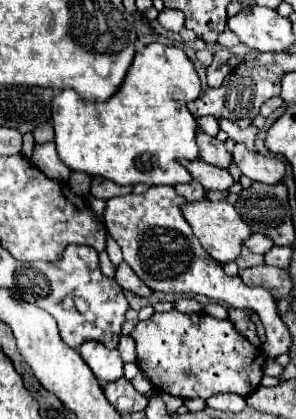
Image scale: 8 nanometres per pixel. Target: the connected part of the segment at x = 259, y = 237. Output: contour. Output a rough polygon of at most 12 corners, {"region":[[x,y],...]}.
{"region":[[254,233],[244,241],[250,251],[262,255],[274,247],[272,239]]}

